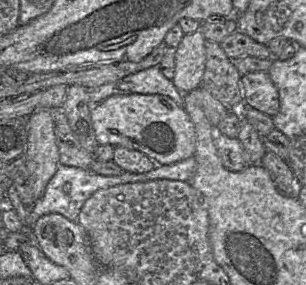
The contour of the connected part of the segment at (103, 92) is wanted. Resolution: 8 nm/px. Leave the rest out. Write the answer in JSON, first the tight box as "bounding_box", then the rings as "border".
{"bounding_box":[89,66,184,107],"border":[[[158,66],[128,75],[118,81],[89,89],[89,102],[93,106],[113,95],[160,94],[172,98],[184,107],[184,95],[173,81],[166,78]]]}

